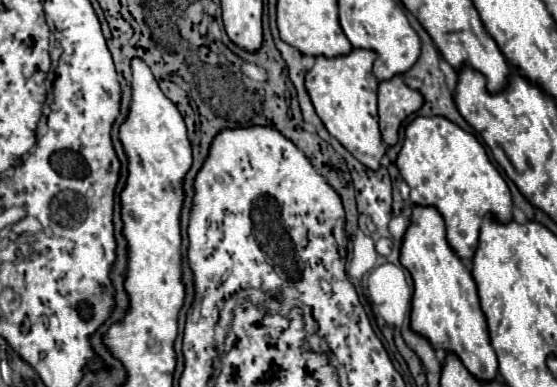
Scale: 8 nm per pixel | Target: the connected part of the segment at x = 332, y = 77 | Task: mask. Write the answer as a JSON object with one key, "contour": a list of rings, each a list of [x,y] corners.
{"contour":[[[353,49],[349,55],[343,57],[317,57],[315,59],[315,67],[307,73],[305,85],[309,91],[309,97],[313,101],[313,107],[317,111],[317,115],[321,117],[323,125],[327,127],[327,131],[357,159],[361,161],[365,167],[377,171],[381,167],[381,159],[385,155],[385,147],[381,141],[381,133],[379,133],[379,125],[377,125],[377,85],[379,81],[373,77],[373,61],[375,61],[375,53],[367,51],[367,49]]]}

